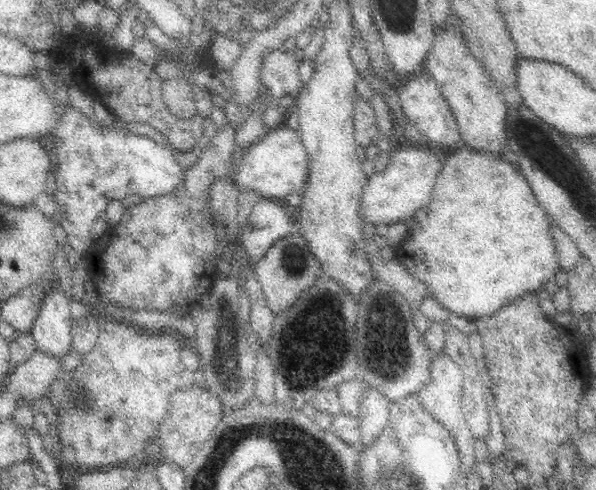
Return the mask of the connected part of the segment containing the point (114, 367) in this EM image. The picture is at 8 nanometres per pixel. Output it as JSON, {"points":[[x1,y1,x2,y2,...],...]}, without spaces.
{"points":[[118,319,118,323,115,321,107,322,101,321,98,322,99,333,95,342,95,345,89,350,89,353,82,357,82,366,76,371,76,373,63,374,59,373,53,387,49,391,49,397,53,401,54,405,58,407,59,410,59,423,58,430,60,431,60,436,62,443,64,445,71,445,76,453,76,462,78,468,87,468,88,470,98,469,98,468,109,468,110,466,120,466,125,464,130,457,133,455,139,455,140,453,145,453,145,448,149,441,157,441,158,431,161,427,161,423,165,421,165,417,169,415,169,409,171,409,171,397,177,393,183,393,185,389,191,389,194,384,198,383,199,376,195,375,193,372,183,364,183,347,185,342,180,339,179,335,171,335,171,330,165,329,165,335,159,335,157,333,153,334,149,330,139,330,139,333,134,329,131,329,131,324,128,324,125,321]]}

